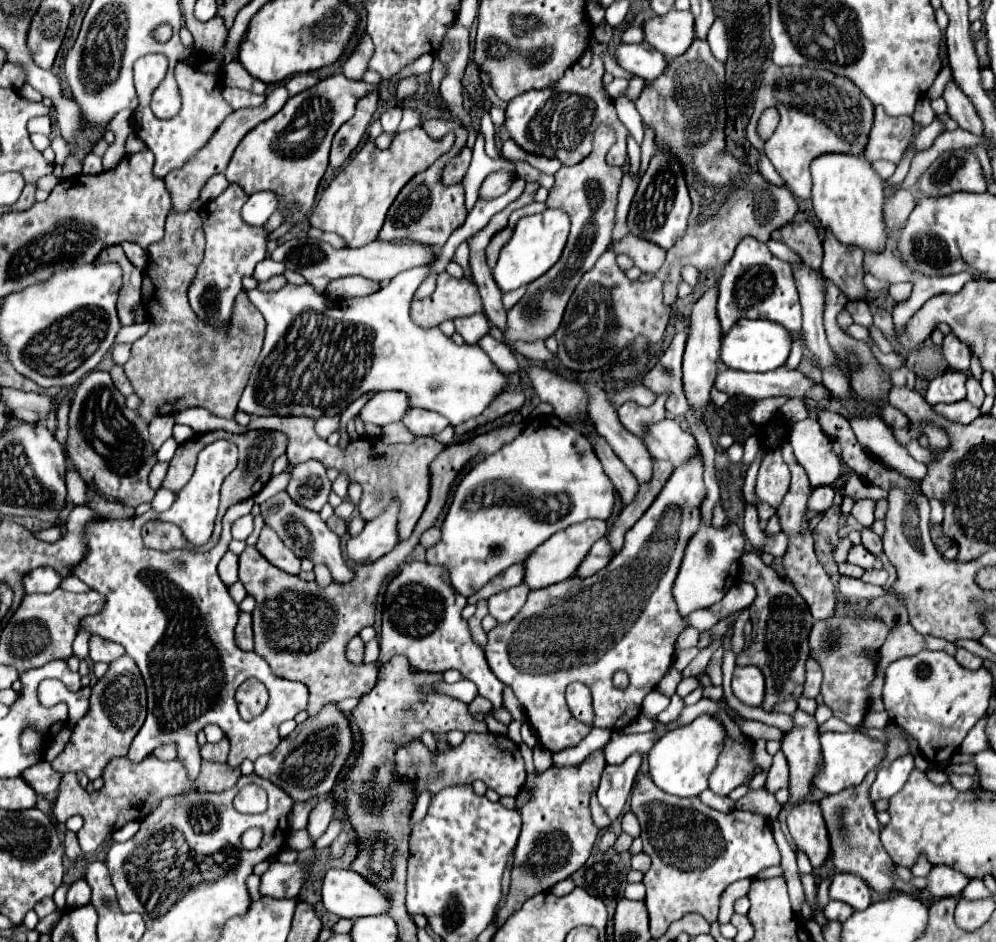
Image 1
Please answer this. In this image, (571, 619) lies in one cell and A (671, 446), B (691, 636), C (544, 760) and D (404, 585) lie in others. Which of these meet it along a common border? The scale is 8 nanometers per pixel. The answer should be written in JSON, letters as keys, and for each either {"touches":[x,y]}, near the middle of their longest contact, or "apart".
{"A":{"touches":[686,459]},"B":{"touches":[678,637]},"C":{"touches":[545,748]},"D":{"touches":[492,670]}}

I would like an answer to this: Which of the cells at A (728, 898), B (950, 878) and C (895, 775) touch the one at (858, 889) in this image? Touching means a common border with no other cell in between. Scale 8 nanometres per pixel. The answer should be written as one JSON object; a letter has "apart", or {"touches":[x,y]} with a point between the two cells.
{"A":"apart","B":"apart","C":"apart"}

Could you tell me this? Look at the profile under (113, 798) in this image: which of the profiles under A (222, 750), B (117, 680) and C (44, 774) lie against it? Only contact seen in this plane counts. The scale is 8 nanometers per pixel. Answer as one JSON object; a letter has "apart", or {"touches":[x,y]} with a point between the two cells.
{"A":{"touches":[214,760]},"B":{"touches":[110,760]},"C":{"touches":[60,782]}}

